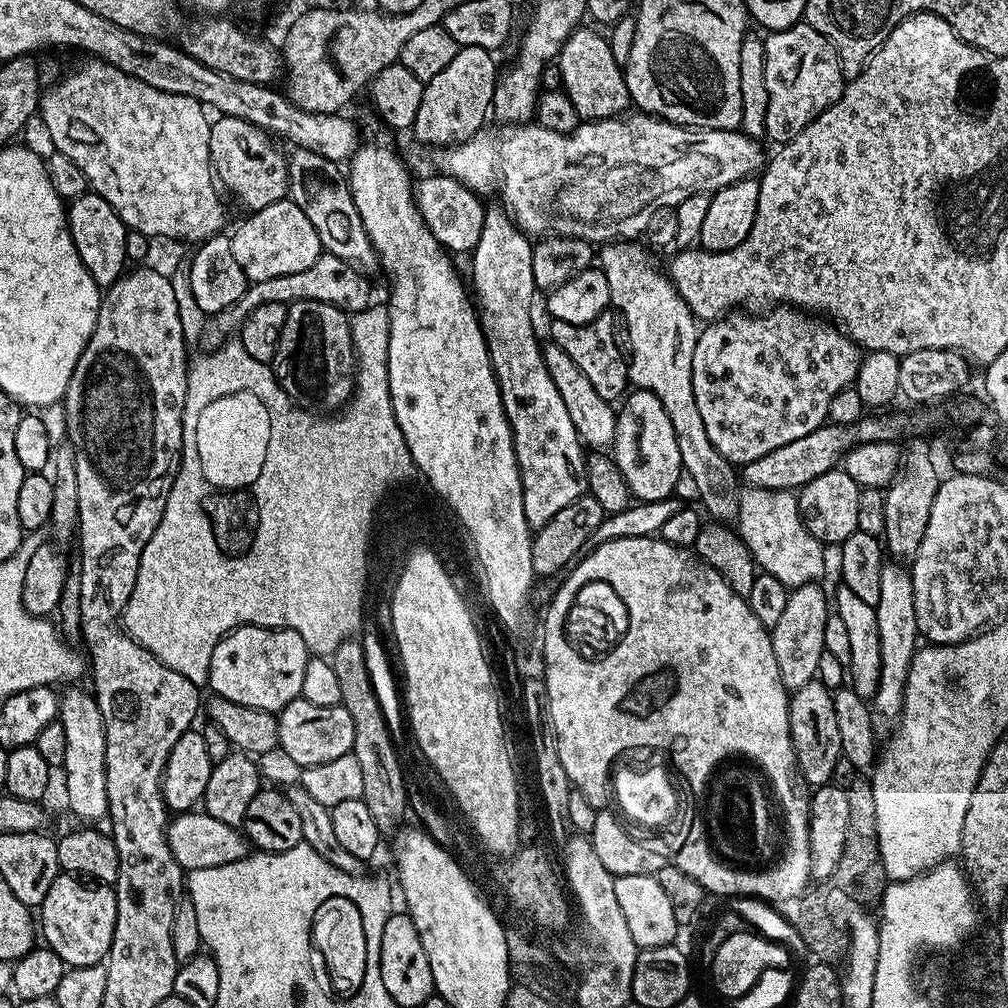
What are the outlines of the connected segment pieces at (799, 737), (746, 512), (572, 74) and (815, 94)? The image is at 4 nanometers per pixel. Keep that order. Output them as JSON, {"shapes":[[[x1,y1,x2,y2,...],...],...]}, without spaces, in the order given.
{"shapes":[[[821,680,806,682,806,686,795,689,788,701,788,717,790,718,790,738,794,742,796,764,800,767,800,774,805,784,819,786,827,784,834,774,834,762,842,759,840,748,838,723,835,717,833,689,827,688]],[[741,487,738,492,738,533,752,551,760,572,769,572,790,590,819,581,824,572,825,545,806,530,795,491,775,492,765,488]],[[595,27,575,28,566,38,558,57,562,91,574,104,581,121,606,120,610,116,627,113,630,108,628,87,623,67,617,63,607,39,595,32]],[[803,22,781,32,768,32,764,45,766,90,770,90,764,136,776,140,777,145,787,144,843,94,846,81,840,69,840,55,830,40]]]}

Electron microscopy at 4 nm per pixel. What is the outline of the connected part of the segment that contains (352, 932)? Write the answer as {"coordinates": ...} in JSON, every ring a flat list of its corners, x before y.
{"coordinates":[[346,898,324,900,315,905,314,912,316,917,313,915,310,920,311,943,324,959,326,976,336,978,337,997,350,997,360,991,366,978,366,930,362,930,362,914,358,914,358,906]]}

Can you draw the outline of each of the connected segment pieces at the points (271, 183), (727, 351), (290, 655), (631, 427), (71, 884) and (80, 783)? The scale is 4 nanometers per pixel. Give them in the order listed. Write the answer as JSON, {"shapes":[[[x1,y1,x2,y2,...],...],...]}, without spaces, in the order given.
{"shapes":[[[220,116,213,119,211,125,210,158,212,159,212,170,219,187,225,193,233,192,248,207,248,210,256,214,263,213,263,208,268,208,271,204,276,204,280,199,284,200,289,195,287,159,283,151,281,153,275,152,268,145,269,133,242,118,234,118,233,116]],[[776,306,771,310,764,310,761,316,747,316,747,311,736,310,727,316,705,323,699,329,696,345,694,346,694,362,692,363,692,377,694,378,694,402,698,402,698,414,702,416,702,426,706,428,706,435,710,442,714,442,714,450,722,454,733,466,743,466,762,458,762,454,770,454,770,450,778,450,778,446,786,446,786,442,794,442,794,438,803,438,828,420,828,407,843,388,855,385,856,376,860,373,862,349,851,336,845,334,835,323,824,318,817,318,799,308,791,306]],[[246,624,235,628,214,646,214,658,210,658,210,674,207,687,222,698,230,698,230,702,238,702,242,706,254,706,258,710,279,713,291,700,297,699,302,690,302,674,306,671,306,662,310,653,306,642,302,642,302,634,293,628,266,628,258,624]],[[629,391,619,405,614,459,626,486,637,501,667,500,675,493,672,491,680,476,682,480,682,454,678,454,678,438,674,438,674,426,670,426,670,418,666,410,662,410,662,402,658,402,654,393]],[[61,874,50,886,38,909,38,928,43,943,54,949,65,965,81,968,99,964,107,957,112,945,117,907,118,892,115,887]],[[68,686,65,692,59,693,60,711,58,722,62,730,66,730,66,758,62,775,64,775,64,792,68,795,68,804,80,822,100,822,108,815,108,799,106,798,106,730,102,722,102,710,98,710,95,695,87,687]]]}

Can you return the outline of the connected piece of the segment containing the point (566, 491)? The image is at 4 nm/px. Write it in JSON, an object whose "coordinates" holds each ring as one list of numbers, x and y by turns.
{"coordinates":[[489,207,484,214,484,225,478,234,478,246,472,249,470,259,472,259,472,284,471,291,474,293,475,303,478,305,478,315,480,325,484,331,484,337,488,343,488,353,490,354,490,362,492,369,496,374,496,381,500,387,502,394,502,406,504,413,508,419,508,425,512,431,512,445,514,446,514,454,516,461,520,467,520,481,524,487,524,509,526,510,526,518,528,519,528,527,535,530,546,526,546,522,550,522,550,518,554,518,554,514,558,514,558,510,562,510,562,506,570,506,570,502,574,502,579,496,585,495,587,489,587,462,586,448,582,443,574,422,570,422,570,413,566,410,566,402,562,402,562,394,558,394,558,386,554,386,554,378,550,378,550,370,546,370,546,362,544,361,544,353,542,351,541,341,536,341,536,332,532,329,532,295,538,292,536,283,534,282,534,262,532,261,533,241,527,232,523,232,512,219,511,215,503,207]]}

